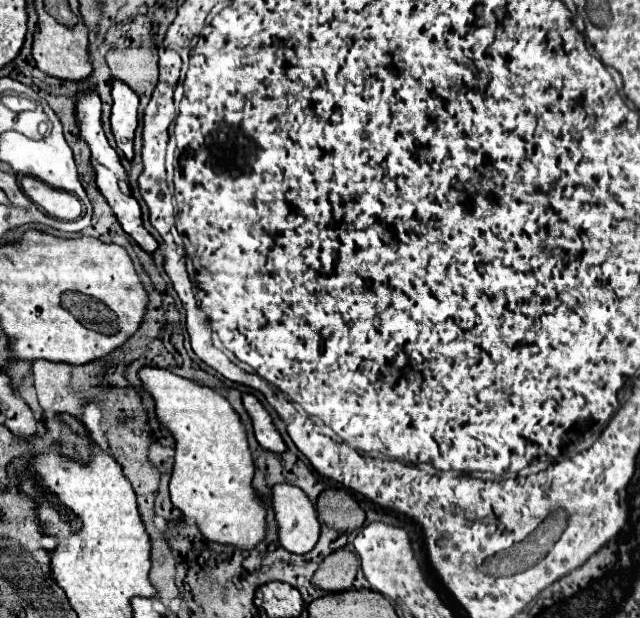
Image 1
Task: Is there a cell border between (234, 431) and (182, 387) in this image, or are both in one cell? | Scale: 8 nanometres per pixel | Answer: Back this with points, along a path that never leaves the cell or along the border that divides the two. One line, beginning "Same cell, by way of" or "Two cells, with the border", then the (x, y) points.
Same cell, by way of (208, 412)

